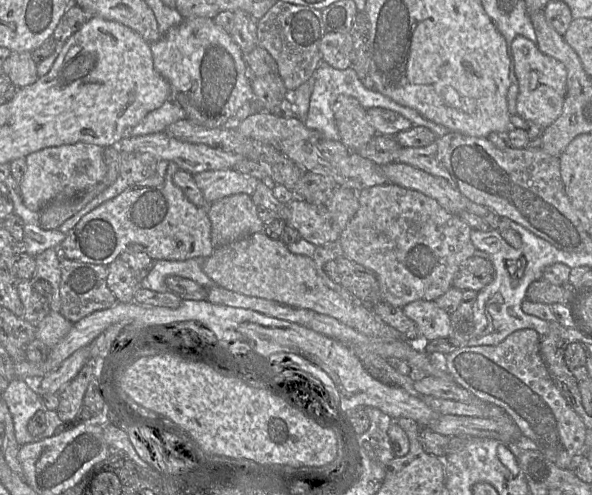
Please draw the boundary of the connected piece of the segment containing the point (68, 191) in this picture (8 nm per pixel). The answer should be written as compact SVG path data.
M77 142L47 147L27 155L26 171L19 183L24 205L40 212L53 201L74 198L101 182L107 172L103 151L98 145Z

